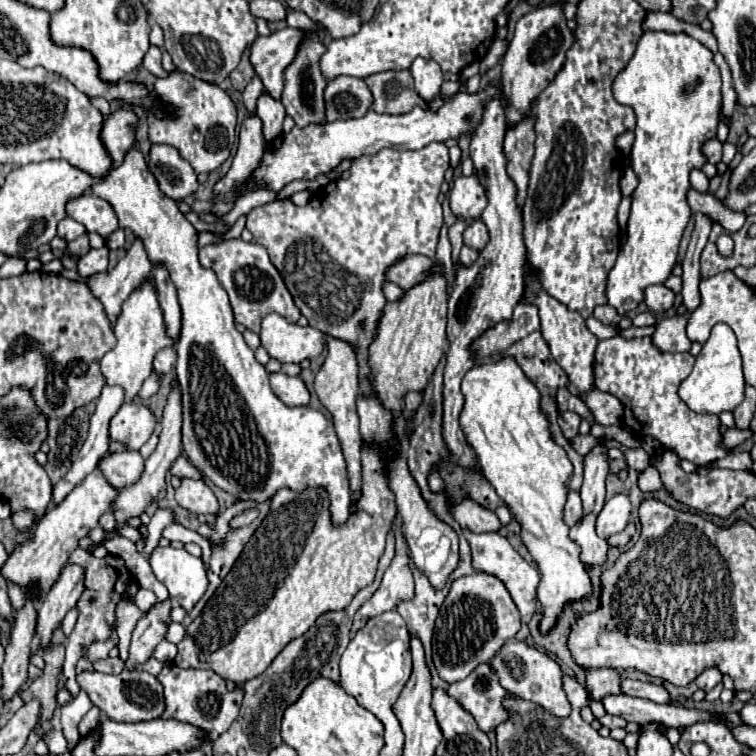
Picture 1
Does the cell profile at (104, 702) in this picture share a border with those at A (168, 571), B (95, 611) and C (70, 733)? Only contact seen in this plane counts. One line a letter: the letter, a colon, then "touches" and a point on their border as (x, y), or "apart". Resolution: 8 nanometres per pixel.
A: apart
B: touches (77, 682)
C: touches (88, 696)

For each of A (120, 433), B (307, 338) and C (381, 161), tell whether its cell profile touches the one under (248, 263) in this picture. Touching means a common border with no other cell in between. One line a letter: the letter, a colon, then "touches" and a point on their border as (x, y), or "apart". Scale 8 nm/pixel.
A: apart
B: touches (279, 315)
C: touches (280, 274)

